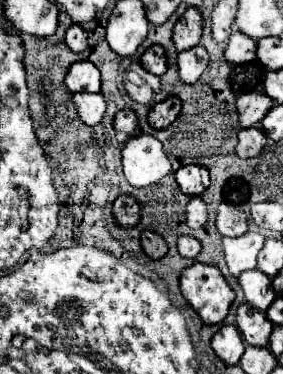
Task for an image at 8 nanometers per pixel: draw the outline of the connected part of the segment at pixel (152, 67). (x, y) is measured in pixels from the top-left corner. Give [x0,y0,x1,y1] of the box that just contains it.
[141,44,167,74]

